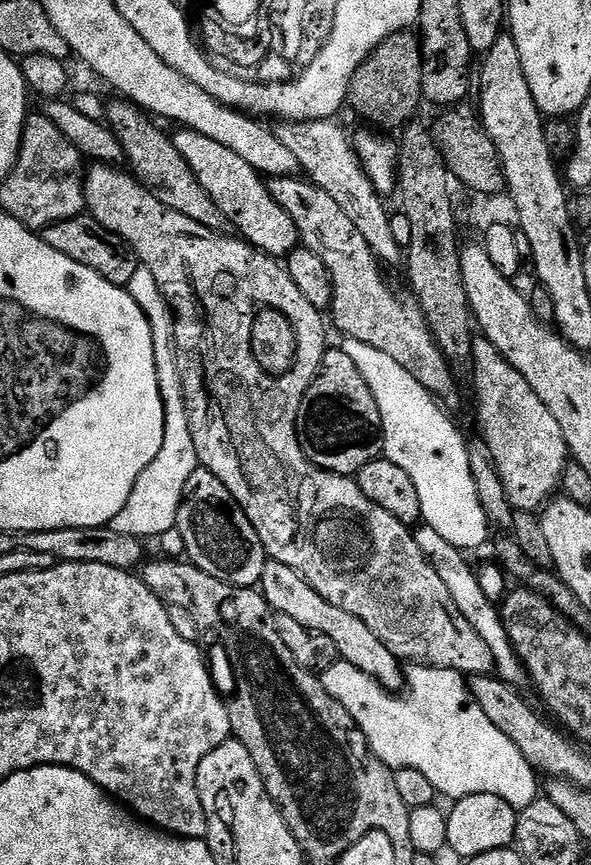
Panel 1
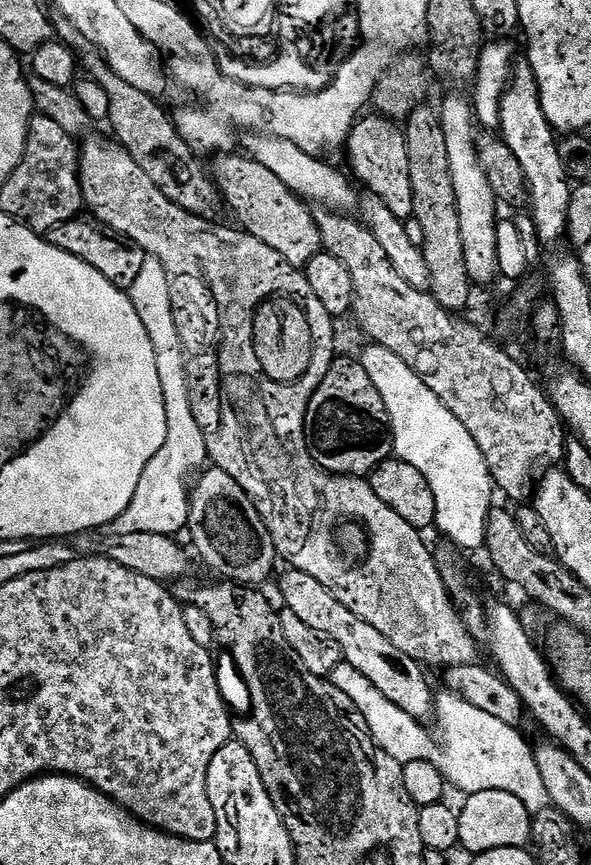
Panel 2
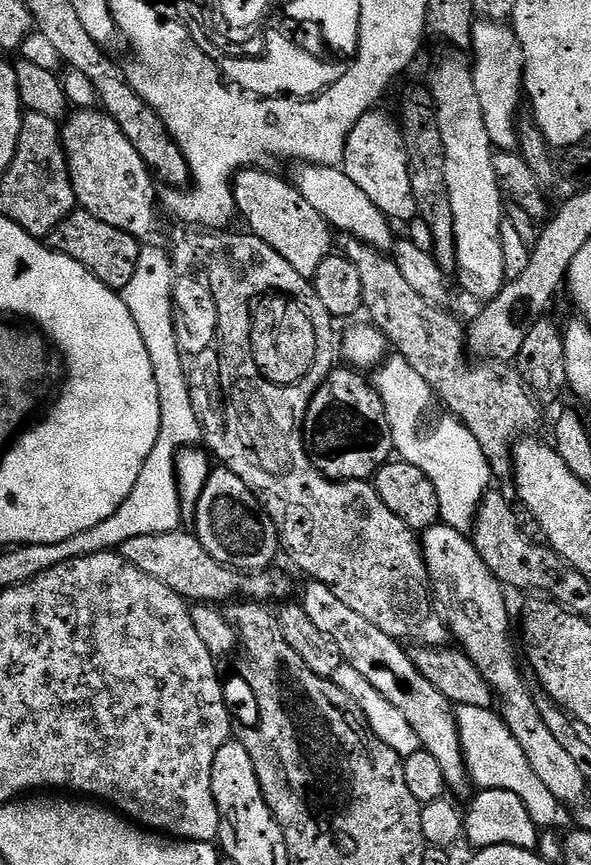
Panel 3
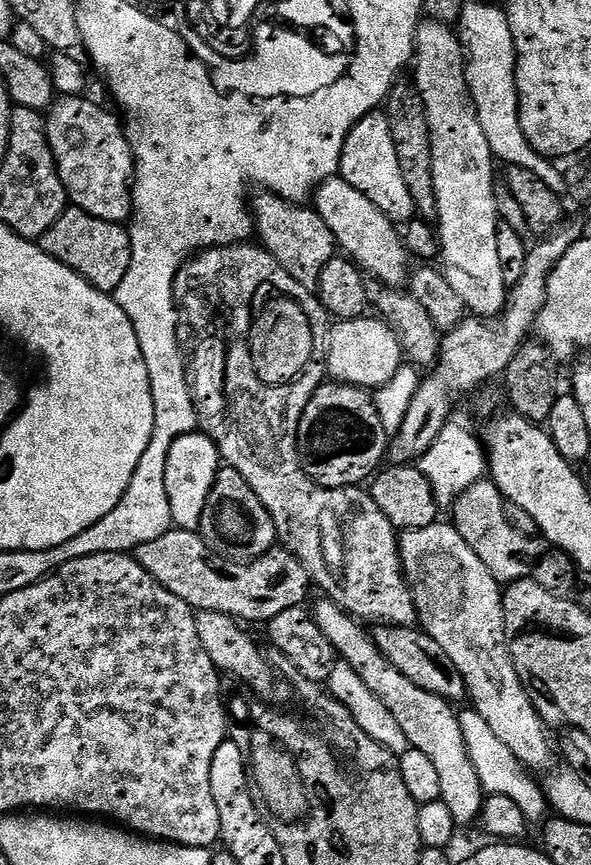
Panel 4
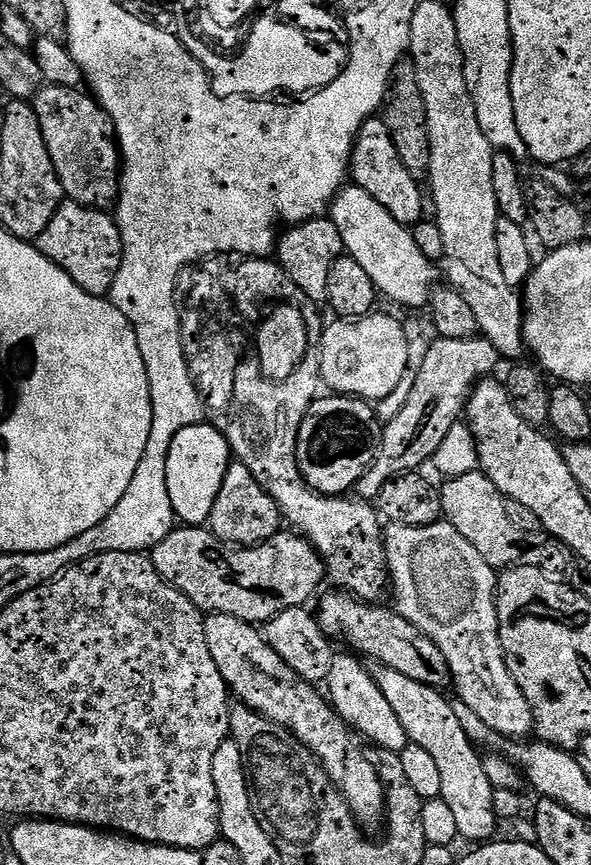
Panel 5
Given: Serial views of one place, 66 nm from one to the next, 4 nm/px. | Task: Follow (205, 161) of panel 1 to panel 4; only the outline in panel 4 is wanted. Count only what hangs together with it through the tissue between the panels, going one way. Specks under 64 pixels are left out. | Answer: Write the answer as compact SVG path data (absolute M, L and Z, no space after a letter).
M267 190L261 191L259 195L260 197L256 201L253 199L250 204L254 213L254 232L259 243L271 256L278 258L290 278L302 282L302 286L315 289L320 283L322 270L326 270L326 262L330 262L338 252L330 226L326 226L315 207L284 200L275 192Z

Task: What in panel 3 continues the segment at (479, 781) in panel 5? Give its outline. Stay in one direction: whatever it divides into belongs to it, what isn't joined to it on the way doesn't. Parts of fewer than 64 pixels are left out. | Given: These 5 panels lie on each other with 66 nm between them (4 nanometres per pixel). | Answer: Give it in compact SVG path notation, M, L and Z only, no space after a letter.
M308 582L304 593L298 596L298 603L306 610L310 622L322 630L322 634L330 634L330 638L338 642L344 663L354 666L354 670L358 670L358 674L362 674L362 678L366 678L366 682L370 682L370 686L374 686L374 690L378 690L378 694L382 694L382 698L386 698L386 702L395 706L406 717L406 722L410 722L410 730L418 734L421 749L429 752L432 760L442 766L442 778L447 791L467 797L470 777L467 762L464 761L457 713L452 703L438 694L438 690L434 690L426 678L422 678L418 666L414 666L409 649L401 641L390 638L390 634L382 634L382 630L366 622L362 614L350 610L350 606L346 606L346 602L342 602L342 598L338 598L334 590L325 584Z

